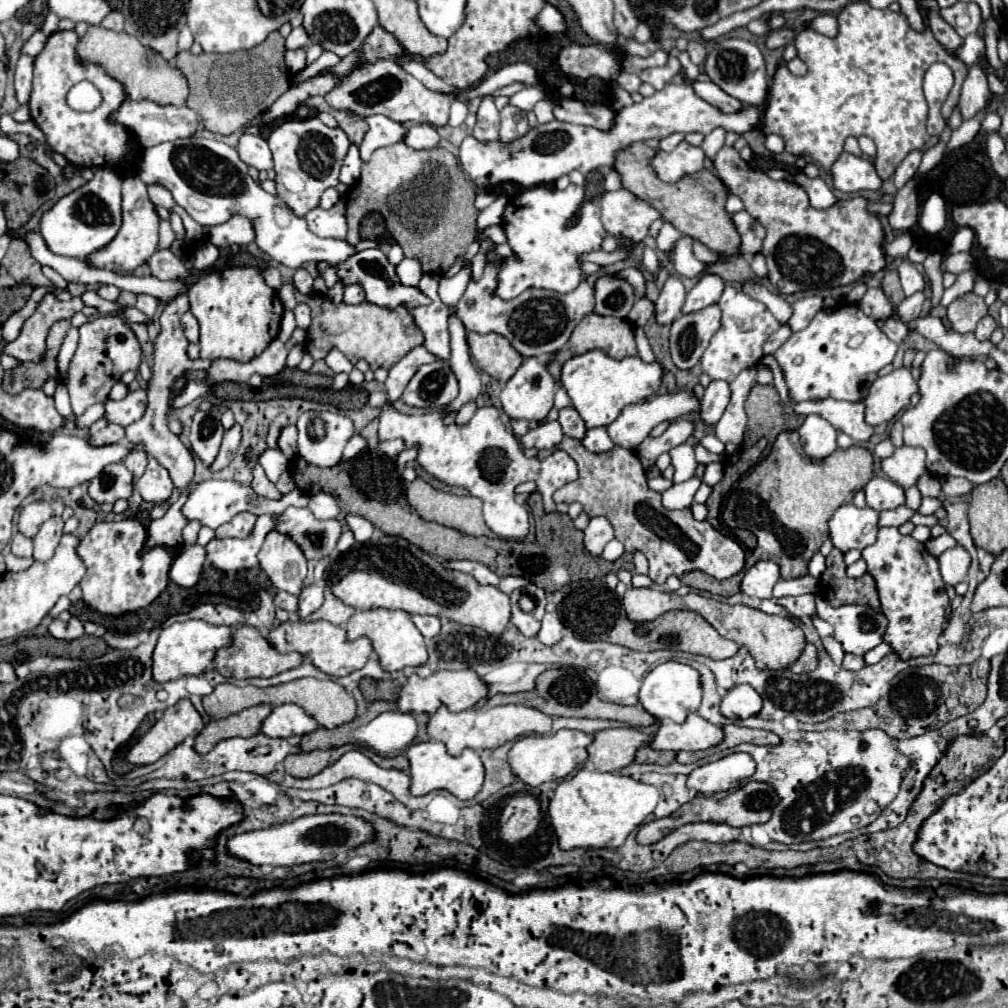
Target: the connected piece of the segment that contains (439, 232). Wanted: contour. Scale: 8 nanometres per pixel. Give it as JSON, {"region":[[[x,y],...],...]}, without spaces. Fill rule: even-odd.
{"region":[[[404,142],[378,148],[370,162],[362,164],[362,176],[354,190],[348,194],[346,200],[346,220],[348,220],[348,236],[350,244],[361,241],[359,227],[362,219],[372,212],[380,212],[386,220],[386,230],[392,238],[400,244],[406,258],[416,258],[422,264],[424,274],[444,274],[454,262],[466,254],[468,246],[476,234],[476,216],[478,210],[474,206],[476,188],[462,172],[458,158],[452,156],[444,148],[430,148],[430,150],[414,150]]]}

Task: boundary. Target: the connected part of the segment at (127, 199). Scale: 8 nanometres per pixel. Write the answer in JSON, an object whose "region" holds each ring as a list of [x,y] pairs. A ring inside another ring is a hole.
{"region":[[[126,176],[122,182],[122,212],[124,212],[122,214],[124,222],[122,222],[120,232],[104,250],[100,250],[88,258],[90,264],[112,270],[112,272],[132,272],[134,268],[144,264],[156,252],[160,218],[154,210],[154,204],[150,202],[148,194],[146,194],[146,184],[138,176]]]}

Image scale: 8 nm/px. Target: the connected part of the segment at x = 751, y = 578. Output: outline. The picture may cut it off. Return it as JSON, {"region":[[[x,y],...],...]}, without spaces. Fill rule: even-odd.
{"region":[[[772,560],[756,562],[742,580],[742,592],[750,598],[772,598],[772,588],[780,580],[778,564]]]}

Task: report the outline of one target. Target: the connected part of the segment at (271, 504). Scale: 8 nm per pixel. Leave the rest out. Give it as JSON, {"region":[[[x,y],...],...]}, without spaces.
{"region":[[[206,480],[206,482],[200,482],[196,484],[190,494],[188,494],[188,500],[186,504],[182,506],[182,514],[186,516],[186,520],[198,520],[202,526],[208,526],[208,528],[218,528],[220,524],[224,522],[230,522],[238,512],[252,512],[252,514],[280,514],[284,512],[288,506],[308,506],[308,500],[310,496],[304,494],[302,490],[292,490],[290,494],[286,494],[282,500],[266,500],[266,498],[258,498],[254,494],[254,490],[250,486],[242,486],[238,482],[232,482],[232,480]]]}

